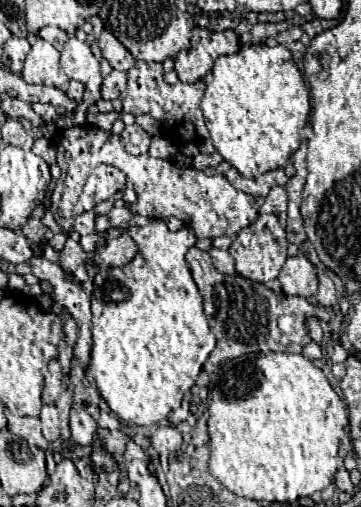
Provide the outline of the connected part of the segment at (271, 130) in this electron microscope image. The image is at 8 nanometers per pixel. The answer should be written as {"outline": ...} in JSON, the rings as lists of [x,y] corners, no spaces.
{"outline":[[[248,44],[232,56],[220,56],[214,60],[212,82],[208,82],[200,108],[220,156],[242,176],[260,176],[262,172],[284,168],[288,158],[298,150],[300,132],[308,124],[310,116],[310,92],[300,70],[292,62],[290,52],[282,44],[276,44],[274,48],[268,44]]]}

